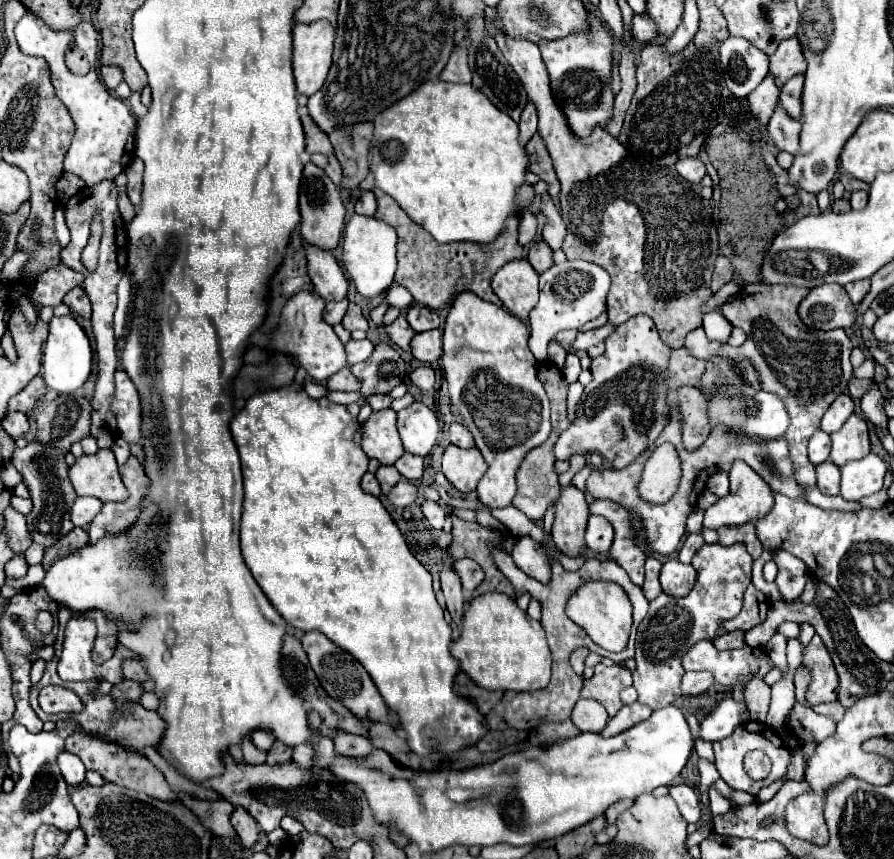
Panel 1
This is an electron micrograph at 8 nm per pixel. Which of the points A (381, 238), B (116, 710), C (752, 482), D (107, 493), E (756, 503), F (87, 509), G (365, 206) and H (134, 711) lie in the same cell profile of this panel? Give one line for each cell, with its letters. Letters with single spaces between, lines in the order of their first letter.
A
B H
C E
D
F
G

